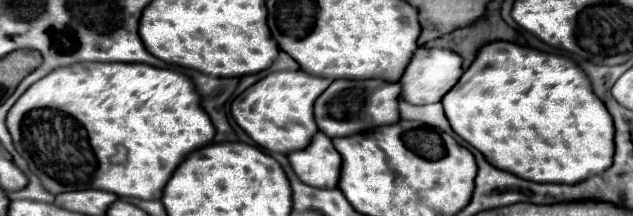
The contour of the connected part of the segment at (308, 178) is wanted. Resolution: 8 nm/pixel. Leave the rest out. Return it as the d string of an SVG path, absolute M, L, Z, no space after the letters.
M317 131L305 149L293 151L287 157L293 165L293 171L303 183L323 189L337 187L341 155L335 151L331 139L325 133Z

